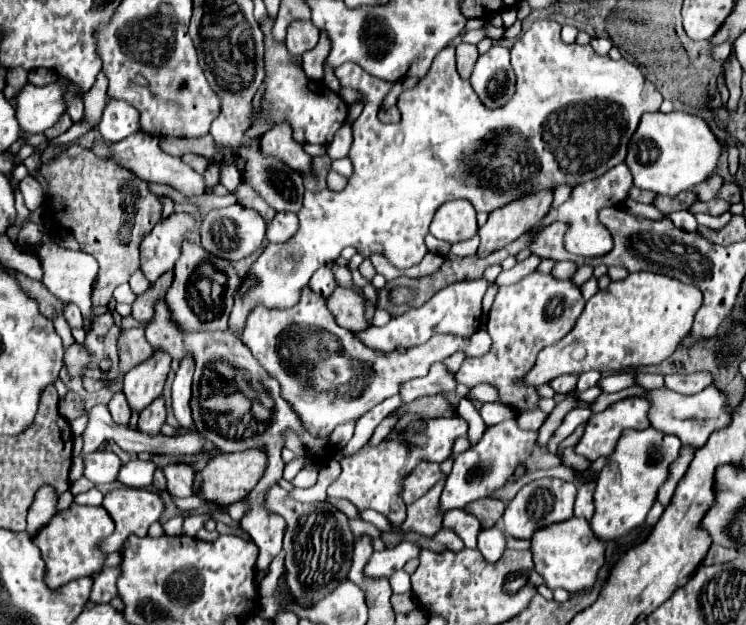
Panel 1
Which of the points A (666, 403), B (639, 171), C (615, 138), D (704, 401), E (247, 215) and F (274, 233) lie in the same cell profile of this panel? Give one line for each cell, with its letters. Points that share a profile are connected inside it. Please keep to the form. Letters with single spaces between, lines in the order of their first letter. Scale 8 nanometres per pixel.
A D
B
C
E
F

